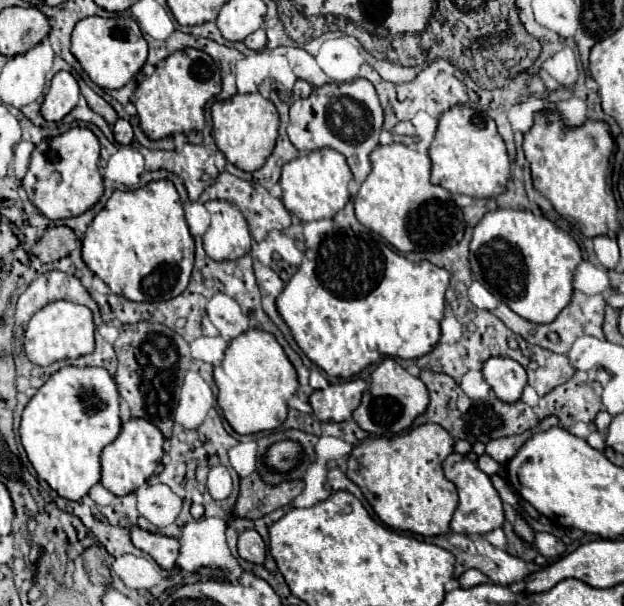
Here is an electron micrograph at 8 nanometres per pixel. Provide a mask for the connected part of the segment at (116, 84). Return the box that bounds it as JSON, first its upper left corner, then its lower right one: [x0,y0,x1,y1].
[72,16,148,90]

